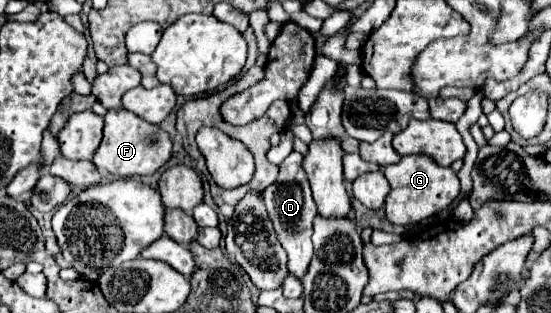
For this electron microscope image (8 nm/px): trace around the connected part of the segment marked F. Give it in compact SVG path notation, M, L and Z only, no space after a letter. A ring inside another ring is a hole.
M122 108L108 110L104 122L104 138L92 158L96 168L102 168L116 176L148 176L168 162L172 154L172 142L160 126L154 126Z

